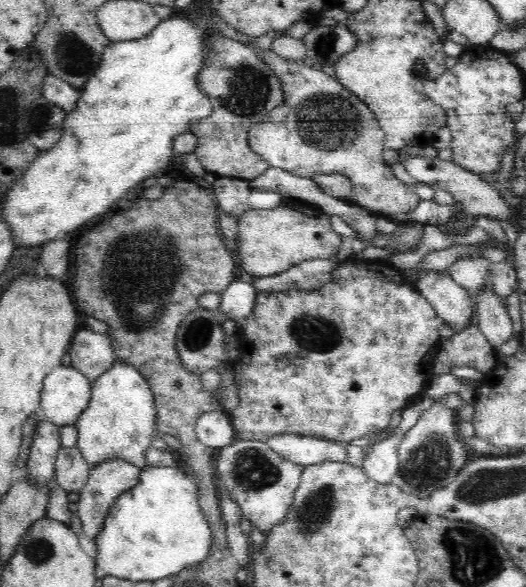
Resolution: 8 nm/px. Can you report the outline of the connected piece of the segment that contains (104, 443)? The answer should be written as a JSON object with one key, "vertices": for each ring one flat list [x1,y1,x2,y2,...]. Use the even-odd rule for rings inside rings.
{"vertices":[[115,361,109,371,92,381,92,395,87,409,75,421,77,447,91,467,107,459,122,459,131,465,147,464,145,451,157,433,157,410,147,380,132,365]]}

